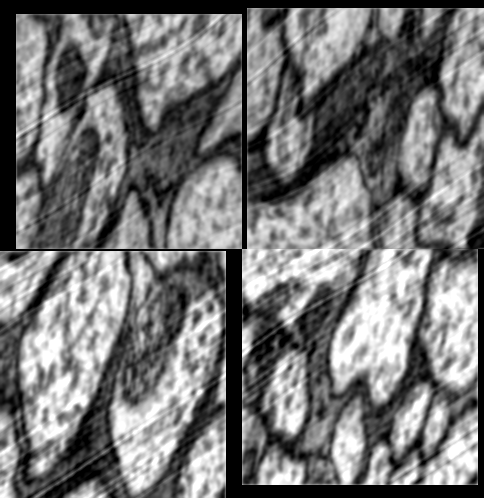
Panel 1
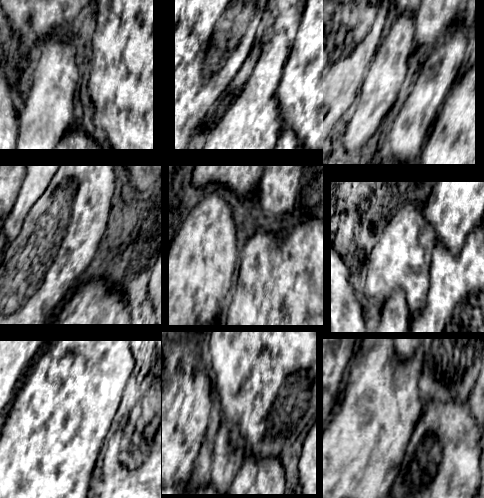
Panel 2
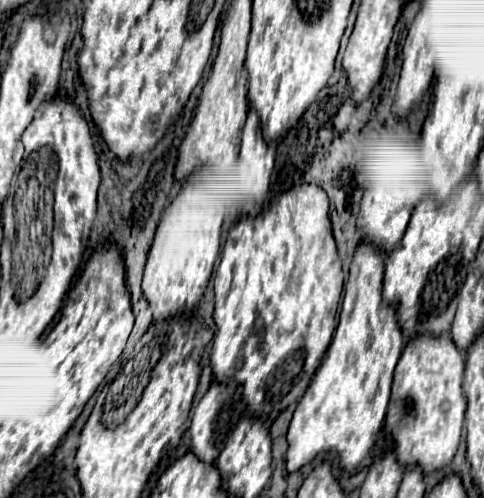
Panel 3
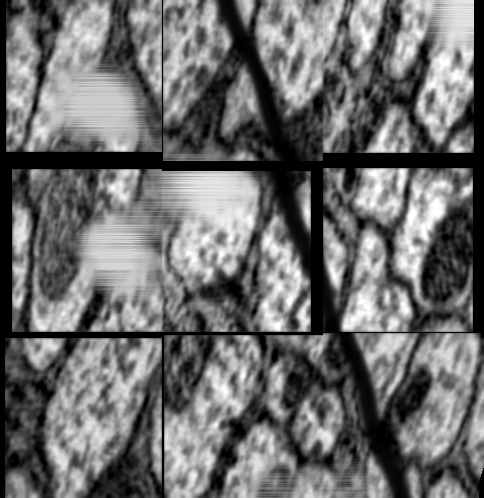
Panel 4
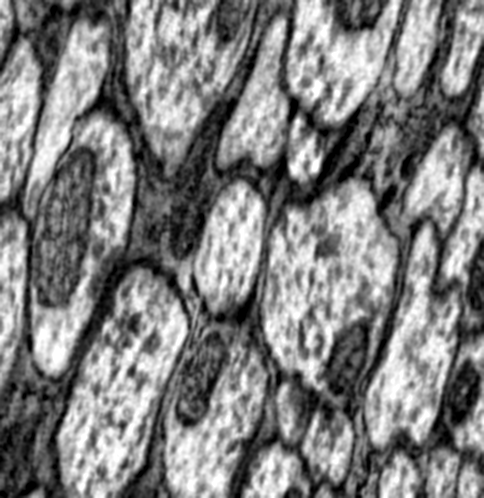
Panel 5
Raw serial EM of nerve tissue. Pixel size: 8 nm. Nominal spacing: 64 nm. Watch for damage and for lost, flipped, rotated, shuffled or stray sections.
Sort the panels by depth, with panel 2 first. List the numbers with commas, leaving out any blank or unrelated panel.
2, 5, 4, 3, 1

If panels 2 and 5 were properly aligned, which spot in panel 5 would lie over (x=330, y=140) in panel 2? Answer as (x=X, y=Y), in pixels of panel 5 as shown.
(x=374, y=104)

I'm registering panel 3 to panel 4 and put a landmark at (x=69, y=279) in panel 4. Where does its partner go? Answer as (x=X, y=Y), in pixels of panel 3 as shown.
(x=39, y=292)

